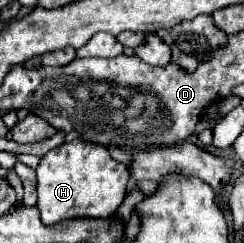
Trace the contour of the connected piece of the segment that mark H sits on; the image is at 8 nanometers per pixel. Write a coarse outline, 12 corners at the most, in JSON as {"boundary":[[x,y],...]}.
{"boundary":[[64,142],[42,156],[44,224],[112,218],[128,168],[108,148]]}

